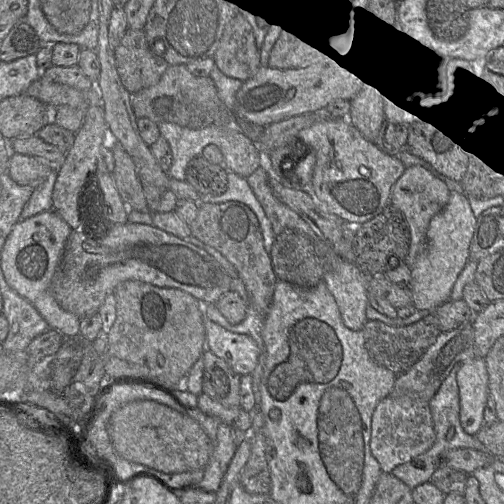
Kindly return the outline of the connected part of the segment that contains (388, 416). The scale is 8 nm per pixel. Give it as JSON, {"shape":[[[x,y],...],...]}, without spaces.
{"shape":[[[417,396],[383,398],[376,406],[371,420],[370,449],[383,472],[410,462],[429,450],[436,439],[429,401]]]}

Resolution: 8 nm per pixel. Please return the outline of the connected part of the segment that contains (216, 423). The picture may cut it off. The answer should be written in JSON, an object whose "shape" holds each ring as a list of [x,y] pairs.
{"shape":[[[181,409],[181,414],[190,416],[204,429],[212,444],[212,453],[209,462],[204,469],[204,476],[199,484],[189,487],[197,487],[206,492],[216,493],[219,489],[227,468],[241,444],[235,430],[227,424],[203,413],[200,409]]]}

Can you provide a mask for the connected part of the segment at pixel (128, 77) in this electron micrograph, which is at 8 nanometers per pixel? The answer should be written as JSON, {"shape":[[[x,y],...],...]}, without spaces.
{"shape":[[[128,28],[114,55],[121,81],[132,94],[156,84],[169,66],[150,51],[143,29]]]}

